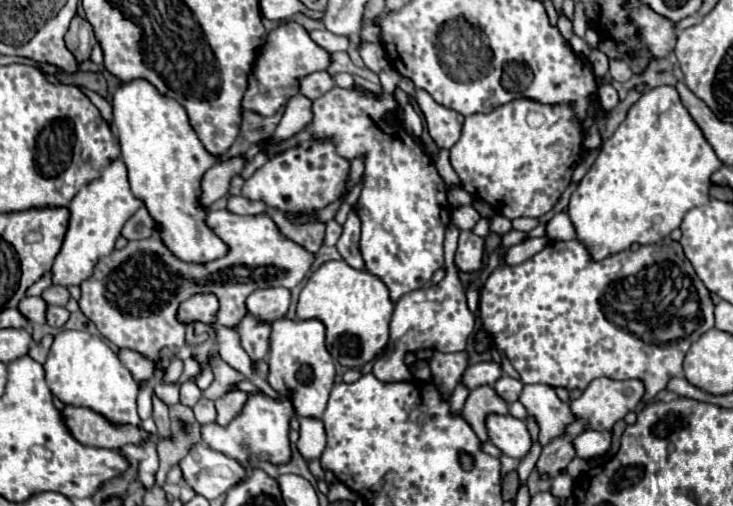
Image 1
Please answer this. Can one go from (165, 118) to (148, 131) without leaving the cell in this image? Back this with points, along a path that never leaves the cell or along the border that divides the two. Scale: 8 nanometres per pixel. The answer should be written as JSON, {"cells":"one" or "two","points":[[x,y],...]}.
{"cells":"one","points":[[155,122]]}

